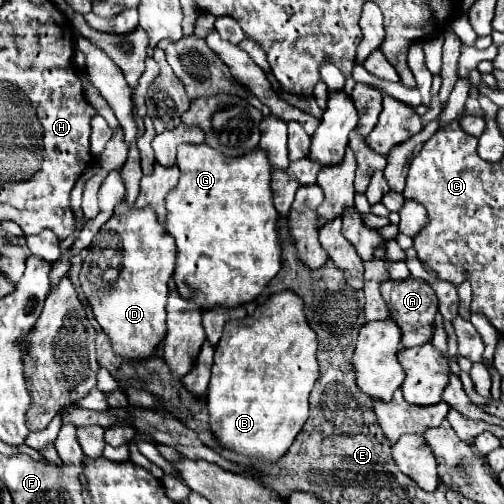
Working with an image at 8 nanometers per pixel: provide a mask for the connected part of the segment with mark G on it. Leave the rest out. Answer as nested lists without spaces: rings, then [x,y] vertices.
[[[181,144],[177,148],[177,166],[181,170],[181,178],[175,186],[173,192],[169,192],[167,196],[167,220],[165,220],[165,228],[167,232],[175,238],[177,242],[177,266],[175,266],[175,286],[177,290],[185,296],[185,298],[193,298],[197,302],[199,308],[213,308],[213,306],[237,306],[237,304],[245,304],[255,300],[263,288],[267,286],[267,282],[281,270],[281,240],[279,240],[279,212],[273,204],[273,190],[271,190],[271,166],[269,166],[269,158],[265,154],[265,150],[257,148],[257,150],[249,150],[249,154],[241,156],[241,158],[229,158],[225,154],[221,154],[219,150],[213,150],[209,144]]]

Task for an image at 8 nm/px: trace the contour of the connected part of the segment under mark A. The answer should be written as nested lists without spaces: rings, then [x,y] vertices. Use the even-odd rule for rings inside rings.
[[[405,278],[405,280],[385,280],[381,284],[381,292],[391,310],[391,318],[401,328],[403,346],[411,348],[427,344],[433,338],[433,320],[437,316],[437,304],[439,304],[439,298],[433,292],[433,288],[421,278]]]

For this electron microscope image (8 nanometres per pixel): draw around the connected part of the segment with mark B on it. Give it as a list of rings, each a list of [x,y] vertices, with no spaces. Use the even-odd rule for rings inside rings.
[[[291,290],[271,294],[263,304],[255,308],[253,314],[241,320],[229,320],[225,324],[223,336],[215,346],[213,374],[207,390],[209,426],[219,438],[221,446],[269,462],[275,462],[289,450],[293,438],[309,418],[307,400],[315,380],[319,378],[317,346],[317,334],[305,318],[303,298]]]

